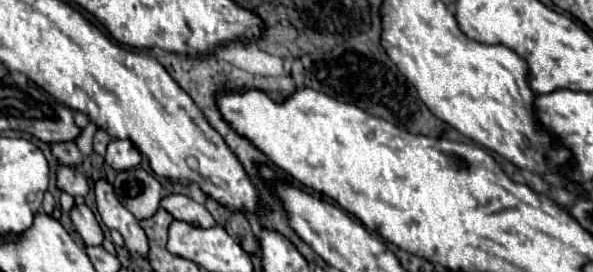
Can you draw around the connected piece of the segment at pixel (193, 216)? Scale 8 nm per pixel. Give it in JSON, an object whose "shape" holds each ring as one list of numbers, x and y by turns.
{"shape":[[173,194,173,196,163,198,161,208,165,208,175,220,183,220,183,222,189,222,199,228,215,226,213,216,209,214,209,210,203,204,197,204,195,200,181,196,181,194]]}

